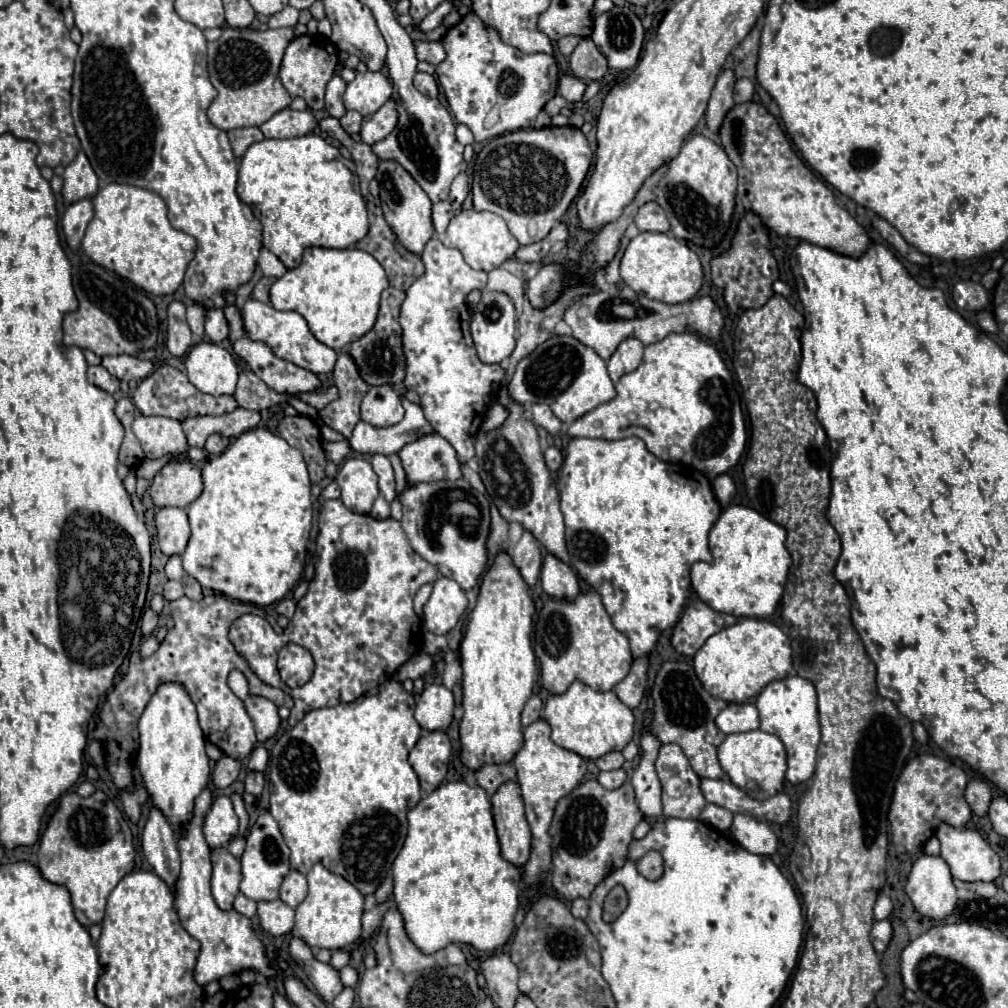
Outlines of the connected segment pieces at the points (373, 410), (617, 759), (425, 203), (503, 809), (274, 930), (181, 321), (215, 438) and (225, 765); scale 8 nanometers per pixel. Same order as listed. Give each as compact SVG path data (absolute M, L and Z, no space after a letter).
M373 386L361 402L361 420L371 426L395 426L403 420L403 406L391 386Z
M609 752L597 760L599 770L619 770L623 768L623 764L625 764L625 758L621 752Z
M379 158L379 168L377 168L375 178L377 178L379 188L381 188L379 198L381 198L381 208L383 208L385 220L395 230L397 240L407 250L421 254L425 244L429 242L429 238L435 234L433 224L431 224L431 200L429 200L429 196L413 180L413 176L409 176L409 172L405 172L405 168L401 168L401 164L397 164L395 160L381 160Z
M507 780L491 796L495 828L501 842L501 854L515 866L525 866L531 846L531 830L525 818L521 790L515 780Z
M263 900L259 902L259 922L263 926L265 932L273 934L273 936L281 936L281 934L289 934L293 928L293 918L295 918L295 910L289 908L287 904L283 904L281 900Z
M171 302L167 308L167 348L175 358L183 358L191 348L191 330L185 322L185 306L181 302Z
M211 434L209 438L207 438L207 442L205 442L205 450L211 454L211 456L217 456L217 454L221 454L227 446L229 446L229 438L225 438L225 436L221 436L221 434Z
M223 756L217 764L215 764L215 772L213 772L213 784L217 788L227 788L231 786L237 776L239 776L239 762L229 758L229 756Z

